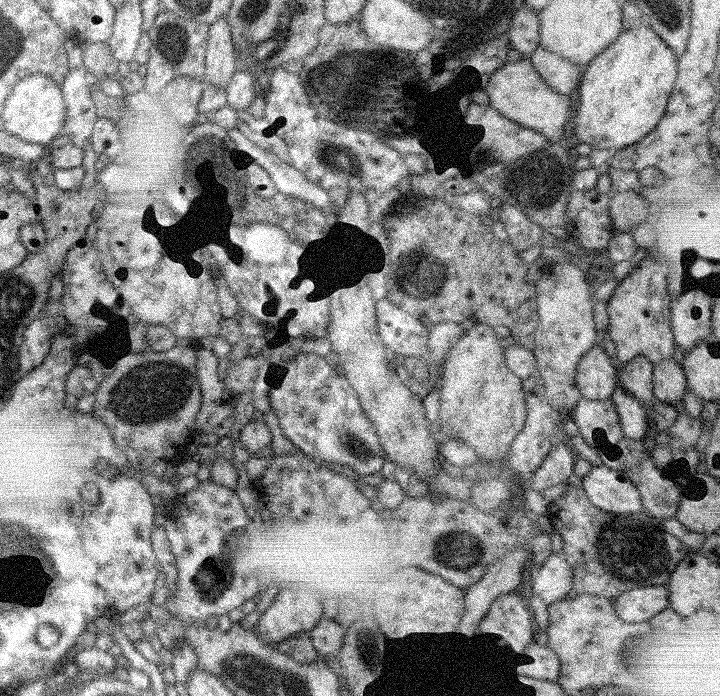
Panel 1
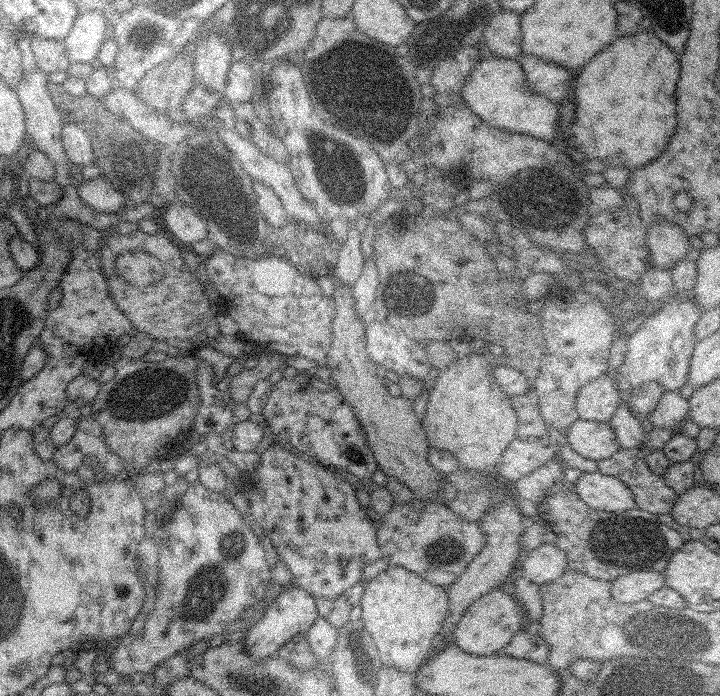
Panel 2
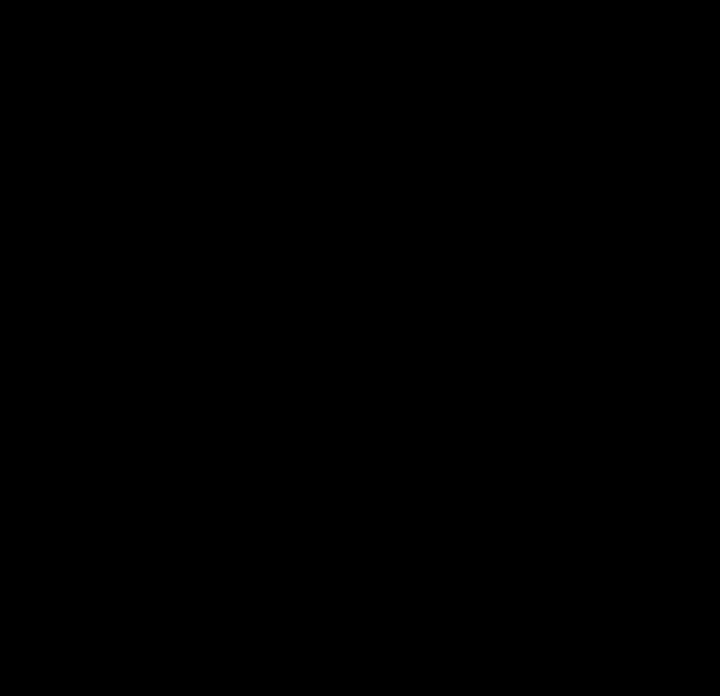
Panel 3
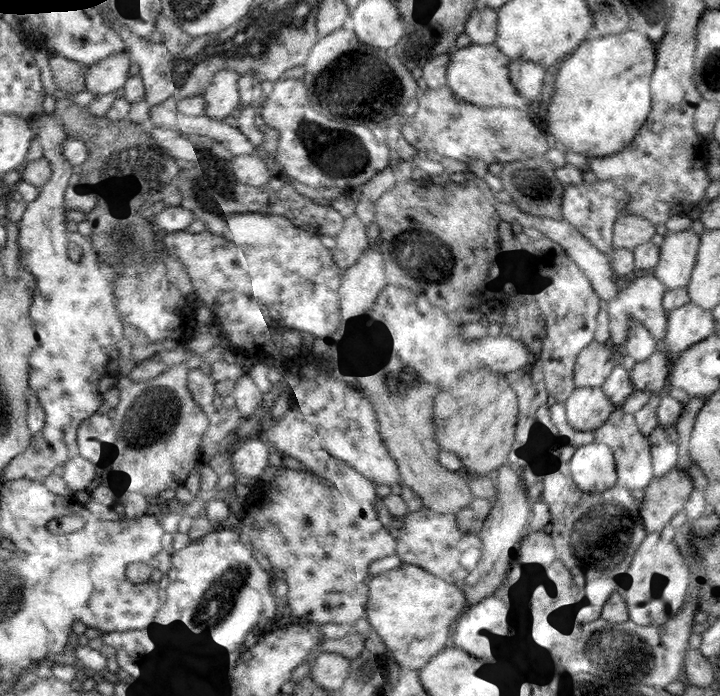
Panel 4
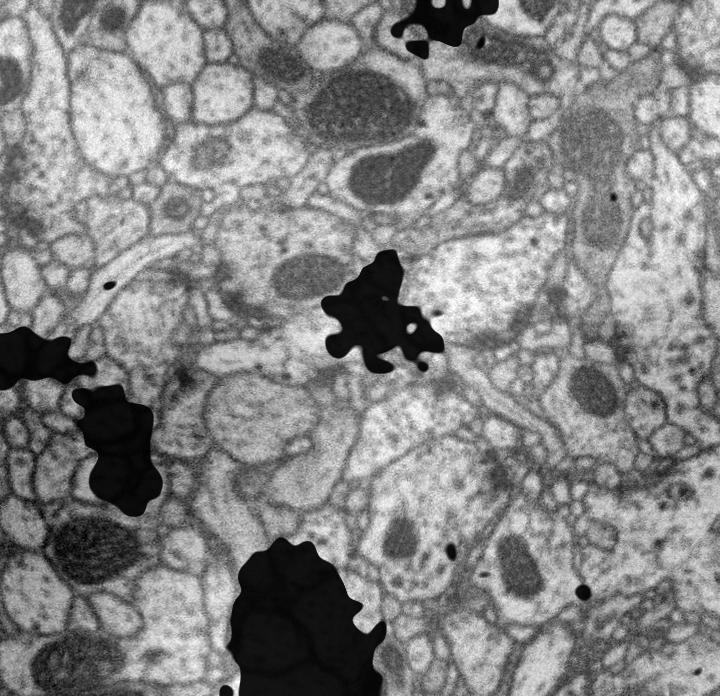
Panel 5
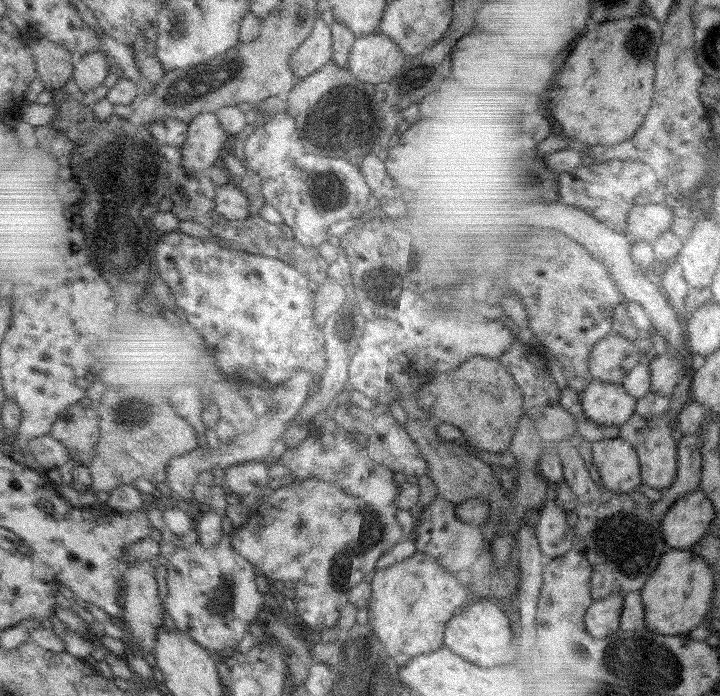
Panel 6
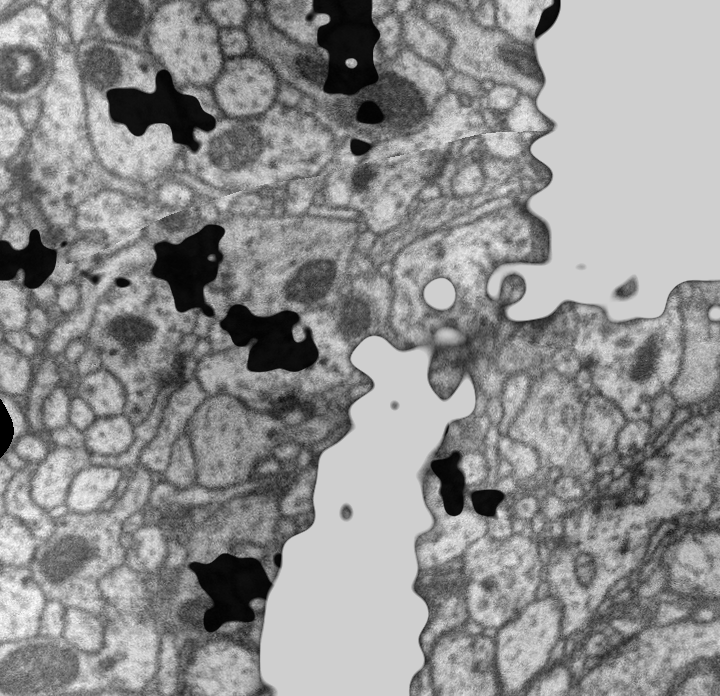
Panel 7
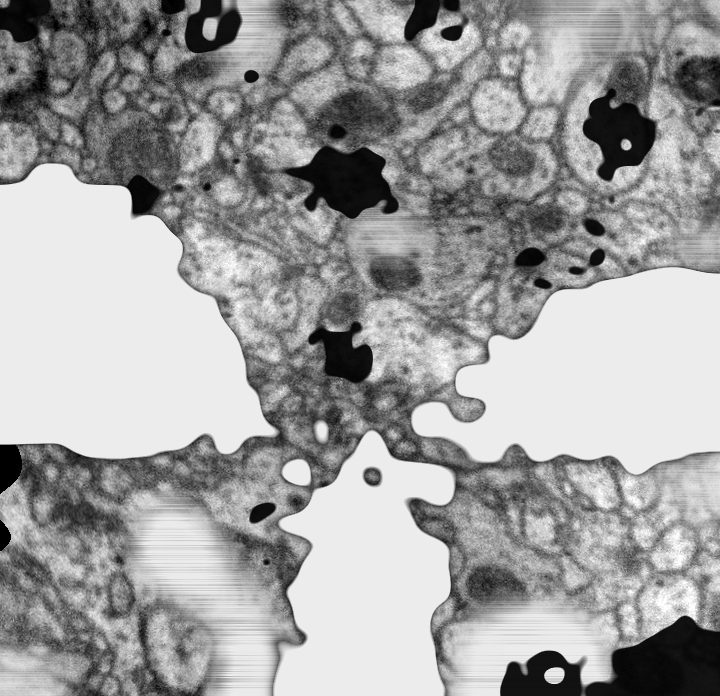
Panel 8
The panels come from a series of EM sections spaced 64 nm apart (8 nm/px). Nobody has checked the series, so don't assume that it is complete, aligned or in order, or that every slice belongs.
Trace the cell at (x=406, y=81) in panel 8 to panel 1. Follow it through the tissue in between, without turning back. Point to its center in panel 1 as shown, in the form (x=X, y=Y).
(x=393, y=24)

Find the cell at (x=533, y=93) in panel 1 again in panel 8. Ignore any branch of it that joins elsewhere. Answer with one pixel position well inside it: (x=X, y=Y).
(x=497, y=105)

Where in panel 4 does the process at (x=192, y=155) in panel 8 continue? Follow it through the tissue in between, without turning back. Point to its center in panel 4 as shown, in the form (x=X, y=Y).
(x=223, y=95)

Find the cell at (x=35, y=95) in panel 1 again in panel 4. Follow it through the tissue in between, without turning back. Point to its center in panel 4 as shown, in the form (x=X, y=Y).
(x=2, y=145)

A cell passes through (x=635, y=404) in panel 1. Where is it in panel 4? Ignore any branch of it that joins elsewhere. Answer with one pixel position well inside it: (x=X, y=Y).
(x=618, y=386)

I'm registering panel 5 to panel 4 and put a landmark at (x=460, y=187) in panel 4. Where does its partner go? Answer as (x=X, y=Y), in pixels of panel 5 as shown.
(x=247, y=212)

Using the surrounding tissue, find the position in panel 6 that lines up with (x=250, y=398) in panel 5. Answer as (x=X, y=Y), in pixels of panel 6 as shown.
(x=483, y=379)

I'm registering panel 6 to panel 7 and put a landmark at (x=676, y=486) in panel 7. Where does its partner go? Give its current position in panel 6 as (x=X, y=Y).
(x=8, y=504)

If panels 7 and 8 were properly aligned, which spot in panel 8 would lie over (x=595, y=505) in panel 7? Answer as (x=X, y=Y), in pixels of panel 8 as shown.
(x=89, y=510)

